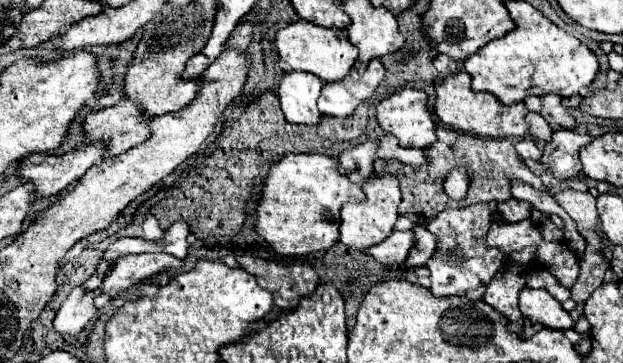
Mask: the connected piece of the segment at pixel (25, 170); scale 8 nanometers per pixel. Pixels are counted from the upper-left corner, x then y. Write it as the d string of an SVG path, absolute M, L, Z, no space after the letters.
M101 143L83 145L61 157L33 153L21 161L17 175L23 183L35 185L37 197L51 197L67 189L73 181L79 179L79 175L85 175L85 171L93 163L101 161L103 155L105 153L101 149Z

